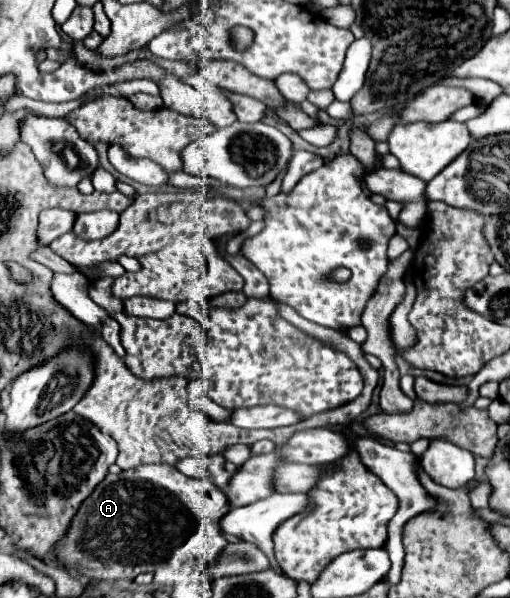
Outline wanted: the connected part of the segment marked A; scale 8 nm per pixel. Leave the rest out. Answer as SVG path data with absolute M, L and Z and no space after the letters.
M166 463L140 465L118 475L108 473L78 509L70 531L58 549L58 555L70 573L98 581L134 579L140 573L150 573L160 561L170 559L174 551L178 551L178 561L214 563L214 555L218 555L218 551L222 551L222 547L228 543L220 529L220 519L228 511L230 501L222 489L214 487L212 483L186 477L176 467Z

